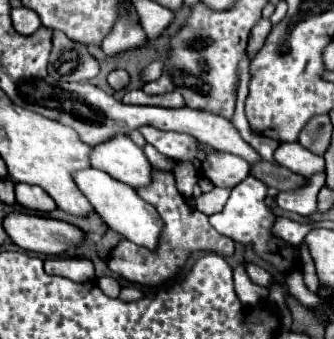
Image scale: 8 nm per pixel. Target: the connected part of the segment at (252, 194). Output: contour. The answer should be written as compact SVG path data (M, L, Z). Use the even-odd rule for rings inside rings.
M247 177L245 181L241 181L229 195L229 201L225 203L225 209L221 213L215 213L209 217L211 225L225 237L233 239L235 243L243 243L243 245L253 245L255 253L265 259L267 263L271 263L281 275L285 273L285 269L293 267L293 245L277 239L271 235L271 227L275 223L275 215L265 209L265 198L267 196L267 186L263 185L259 179L255 177ZM279 241L279 243L277 243Z

